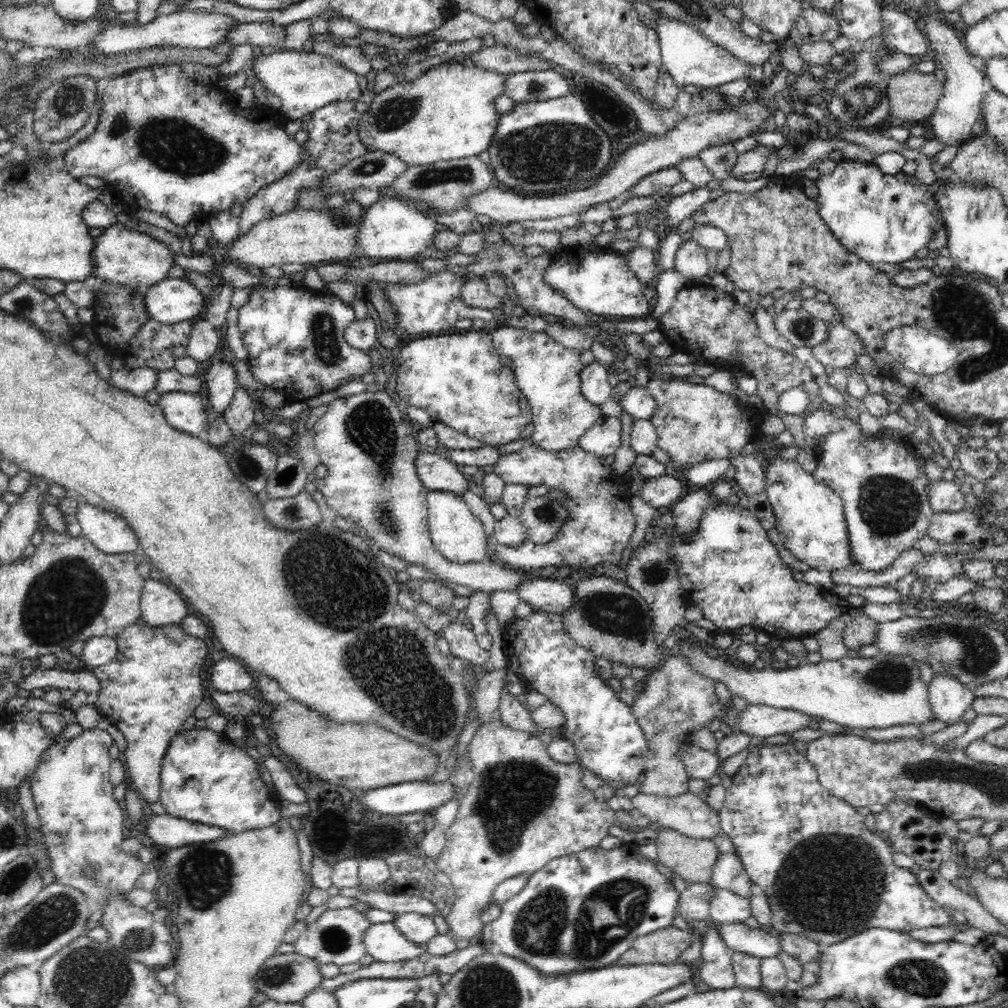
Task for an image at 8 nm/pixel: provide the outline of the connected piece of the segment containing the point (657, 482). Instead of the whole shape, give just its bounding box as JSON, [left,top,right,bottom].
[640,473,682,511]

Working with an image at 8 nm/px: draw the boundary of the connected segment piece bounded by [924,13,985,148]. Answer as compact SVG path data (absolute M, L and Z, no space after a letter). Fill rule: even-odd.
M927 14L927 25L924 31L928 43L935 50L936 58L940 60L945 72L945 83L943 93L937 104L935 112L928 119L928 126L939 141L945 147L960 147L971 138L972 126L979 117L982 102L982 86L984 86L984 73L974 67L971 54L965 49L962 40L957 35L957 29L950 23L944 21L942 15Z

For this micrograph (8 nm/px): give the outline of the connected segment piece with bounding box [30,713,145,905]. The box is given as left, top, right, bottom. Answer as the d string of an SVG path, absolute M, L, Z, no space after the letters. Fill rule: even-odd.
M40 713L38 722L43 725L46 733L47 746L42 753L36 770L31 774L31 787L34 806L40 816L41 827L37 829L41 834L50 867L54 873L55 882L61 882L83 892L93 905L103 905L110 897L118 893L127 893L134 888L140 875L144 874L145 865L136 855L128 855L121 849L124 837L124 810L114 799L114 786L110 783L109 748L114 740L108 732L97 728L84 730L77 738L70 741L62 739L62 732L66 728L63 716L56 713ZM86 868L99 868L94 877L86 875Z

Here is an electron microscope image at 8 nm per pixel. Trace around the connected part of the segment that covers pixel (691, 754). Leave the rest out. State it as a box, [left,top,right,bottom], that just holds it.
[680,744,722,781]

